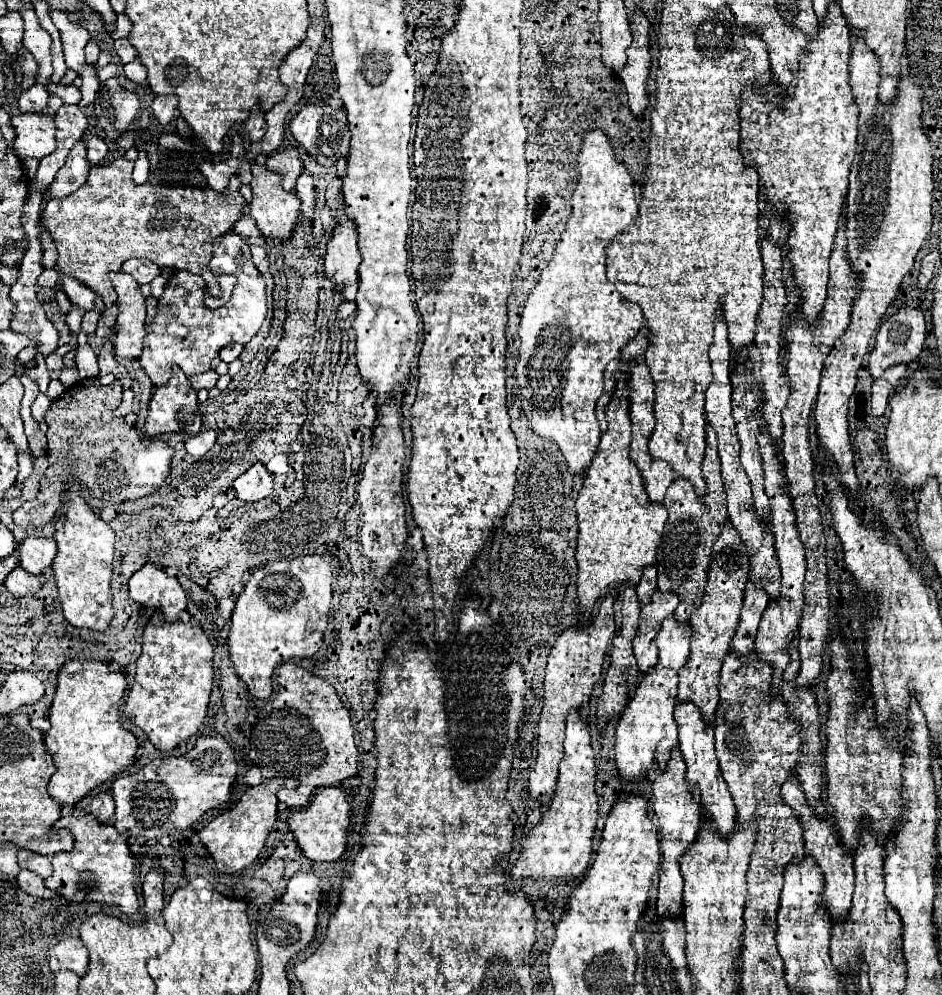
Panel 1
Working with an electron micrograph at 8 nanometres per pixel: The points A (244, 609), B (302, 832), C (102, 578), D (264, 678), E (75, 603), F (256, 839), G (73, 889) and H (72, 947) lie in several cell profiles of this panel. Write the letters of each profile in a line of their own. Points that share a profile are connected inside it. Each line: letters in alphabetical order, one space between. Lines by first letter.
A D
B
C E
F
G
H

